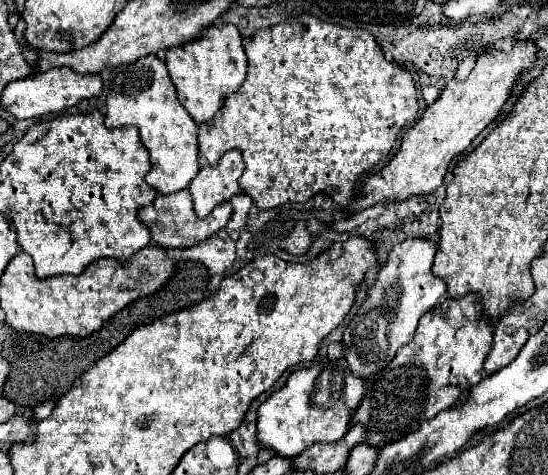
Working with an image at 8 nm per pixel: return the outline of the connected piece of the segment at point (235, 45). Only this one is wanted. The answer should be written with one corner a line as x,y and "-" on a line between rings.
226,23
222,27
212,25
196,41
190,41
182,47
168,49
166,65
170,71
172,83
176,85
180,103
186,107
186,111
192,115
196,123
204,123
216,115
216,111
224,105
224,99
228,95
240,89
246,77
248,59
242,47
240,31
232,23

